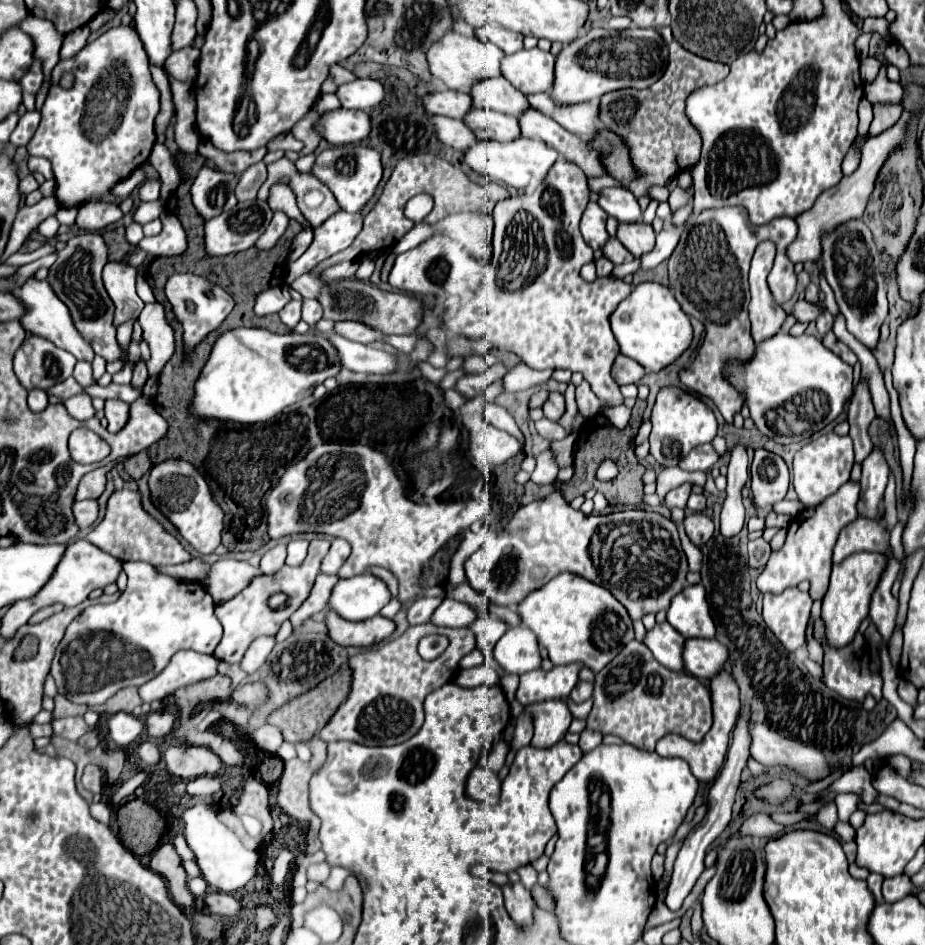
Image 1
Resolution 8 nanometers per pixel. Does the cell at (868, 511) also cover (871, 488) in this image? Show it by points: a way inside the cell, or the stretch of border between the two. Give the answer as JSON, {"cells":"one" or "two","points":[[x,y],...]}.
{"cells":"one","points":[[871,500]]}

